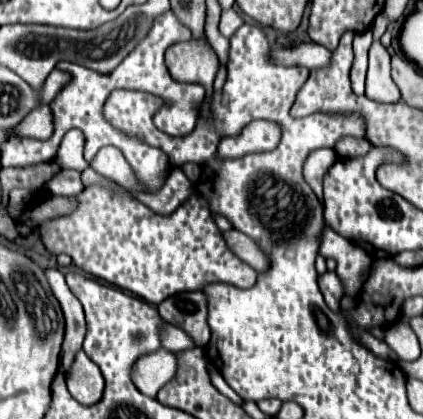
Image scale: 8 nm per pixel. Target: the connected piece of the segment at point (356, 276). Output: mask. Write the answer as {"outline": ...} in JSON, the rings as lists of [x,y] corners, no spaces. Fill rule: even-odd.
{"outline":[[[326,225],[322,229],[320,255],[332,257],[336,261],[336,275],[346,287],[344,289],[346,295],[356,297],[362,289],[364,275],[369,271],[373,262],[372,257],[362,247],[342,239],[342,235],[338,235]]]}

